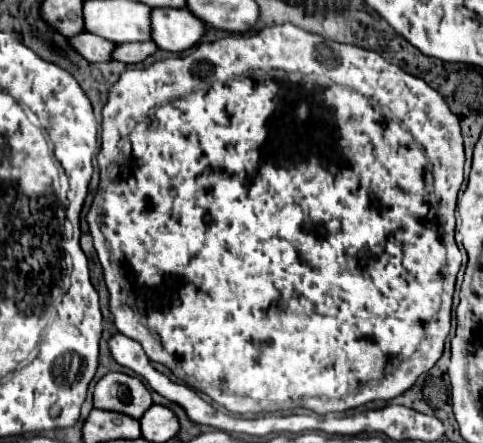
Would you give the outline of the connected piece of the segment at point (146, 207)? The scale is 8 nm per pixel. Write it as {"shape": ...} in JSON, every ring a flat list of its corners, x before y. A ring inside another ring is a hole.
{"shape":[[289,23,267,25,251,37,229,35,229,37,223,37,223,39,217,39,211,43,199,43,195,47,195,51,189,53,187,57,169,57,163,61,155,61,153,65,149,65,145,69,123,71,119,75,117,83,107,93,107,101,103,105,101,127,103,127,101,151,97,155,97,161,99,161,99,169,101,169,101,183,105,183,105,189,103,189,99,207,87,215,87,221,89,221,89,231,93,235,93,245,95,245,97,257,103,267,105,285,109,291,109,311,113,315,113,323,115,323,117,331,139,341,151,361,163,363,165,367,169,367,174,375,186,385,193,389,199,389,198,392,207,393,215,403,219,403,227,411,239,413,239,415,291,409,290,404,293,407,301,405,305,409,311,409,317,415,327,415,327,413,343,413,347,409,355,409,355,407,361,407,371,401,391,401,393,397,407,391,421,373,429,371,441,359,443,343,445,343,445,337,451,328,451,305,453,305,455,277,457,277,457,271,461,265,461,251,457,249,455,239,453,239,453,235,455,235,455,215,453,213,455,213,457,191,464,180,465,153,463,153,463,135,461,135,457,117,451,113,451,109,447,107,443,97,435,89,431,89,425,81,405,73,401,67,385,61,375,51,369,51,369,49,363,49,357,45,337,43,331,39,323,39,321,35,307,33,301,27,295,27],[269,401,285,403,289,407,275,407,275,405,269,405]]}

